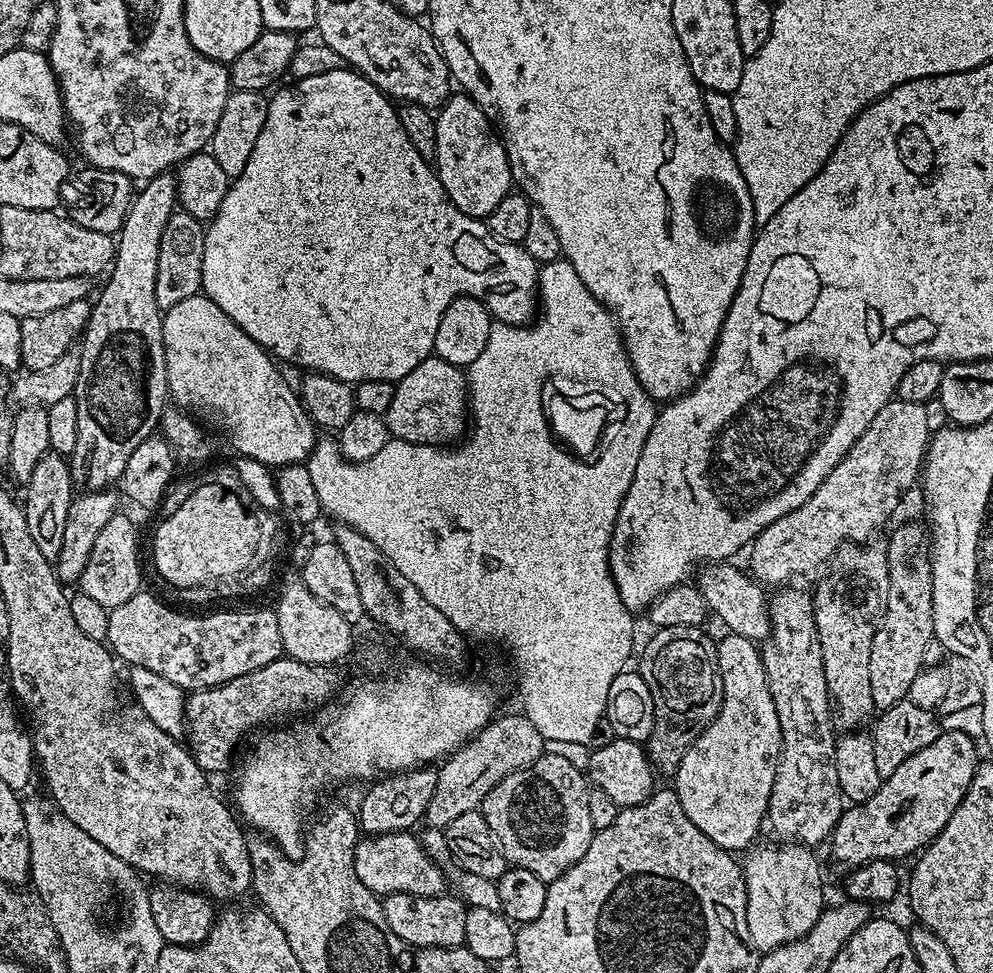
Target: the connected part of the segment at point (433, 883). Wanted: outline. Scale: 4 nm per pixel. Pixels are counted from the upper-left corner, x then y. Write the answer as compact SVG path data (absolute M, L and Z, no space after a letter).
M411 831L365 835L356 843L354 870L362 886L381 898L390 894L418 894L419 896L438 896L445 891L444 871L426 854L423 843L412 837Z

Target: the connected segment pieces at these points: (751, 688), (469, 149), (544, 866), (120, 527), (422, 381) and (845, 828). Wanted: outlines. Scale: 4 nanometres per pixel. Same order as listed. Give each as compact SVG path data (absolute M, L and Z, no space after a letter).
M741 636L725 637L716 646L724 700L714 722L686 750L686 758L682 758L674 777L674 790L682 810L686 810L686 818L710 842L740 854L766 824L770 790L780 761L780 727L760 648Z
M449 95L435 113L437 150L434 167L450 202L473 218L486 218L513 191L514 181L504 141L469 96Z
M559 751L551 752L539 756L530 767L502 778L502 782L498 782L498 786L494 786L490 794L486 794L482 805L486 822L502 850L504 859L511 867L530 870L530 874L538 874L538 878L546 882L566 874L566 870L570 870L570 866L574 866L574 862L578 862L578 858L586 854L586 846L590 846L594 835L588 797L590 784L585 773L572 766Z
M117 514L106 522L102 534L94 541L94 550L90 550L90 562L82 570L78 581L78 591L94 598L101 606L109 610L122 606L129 598L141 591L140 584L140 540L136 537L136 528L132 520L123 514Z
M433 354L418 362L418 366L410 370L410 374L395 381L395 386L390 410L386 410L383 416L388 424L389 433L395 439L404 440L408 444L448 446L465 435L470 409L468 381L465 369L461 365L451 364Z
M941 731L940 736L930 742L930 746L922 746L918 754L910 754L910 758L906 758L906 762L902 762L902 766L898 766L888 780L881 780L874 798L845 807L830 837L833 858L845 864L845 869L851 870L868 860L900 862L903 856L911 857L919 853L944 829L946 822L950 822L954 810L958 810L974 778L977 763L976 744L966 733Z

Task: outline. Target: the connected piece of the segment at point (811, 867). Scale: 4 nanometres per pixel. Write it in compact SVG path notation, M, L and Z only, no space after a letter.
M791 842L776 847L780 848L753 847L742 860L746 882L746 926L750 926L752 944L761 954L773 952L778 946L786 946L805 936L826 907L820 864L812 853L815 851Z

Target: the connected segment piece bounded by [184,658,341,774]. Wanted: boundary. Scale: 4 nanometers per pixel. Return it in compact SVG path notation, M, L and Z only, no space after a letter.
M281 658L262 666L262 670L250 670L242 678L230 678L222 686L193 691L184 702L186 721L186 747L194 762L204 772L215 774L228 768L232 751L247 732L259 724L280 720L291 712L308 712L320 708L340 688L339 667L330 664L307 664Z

